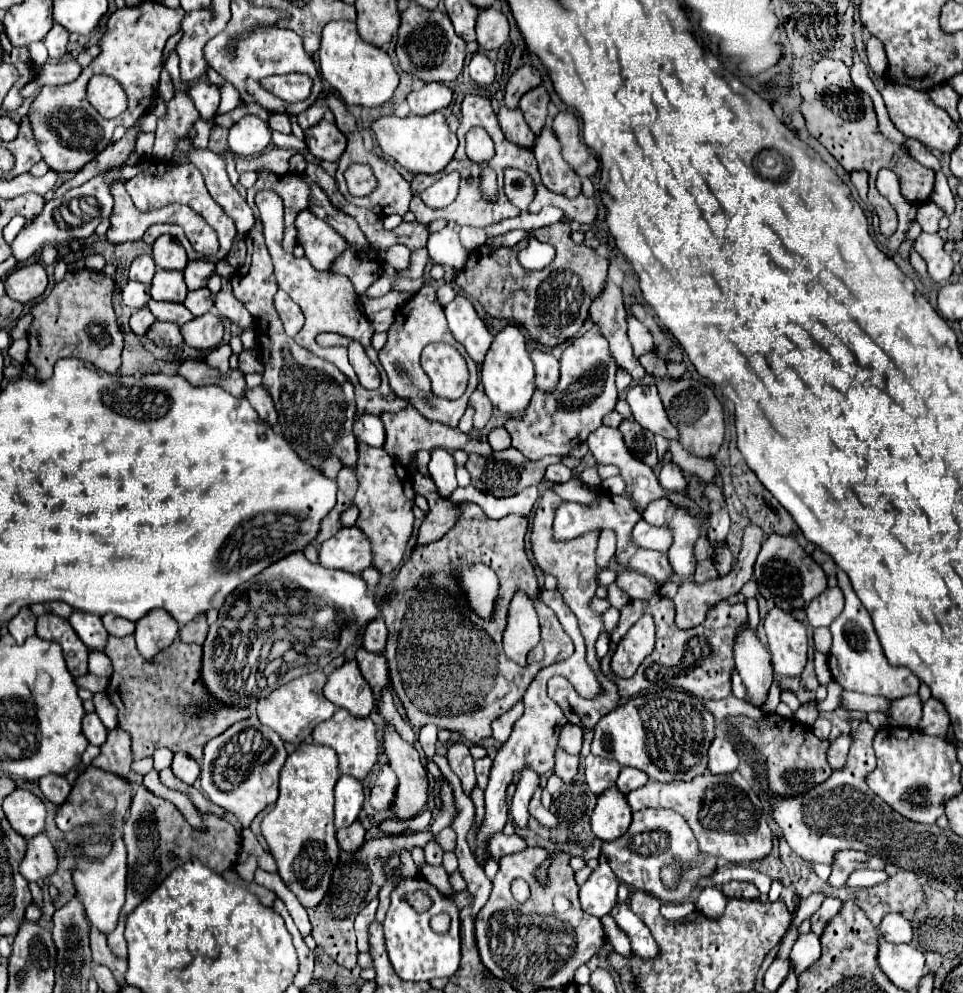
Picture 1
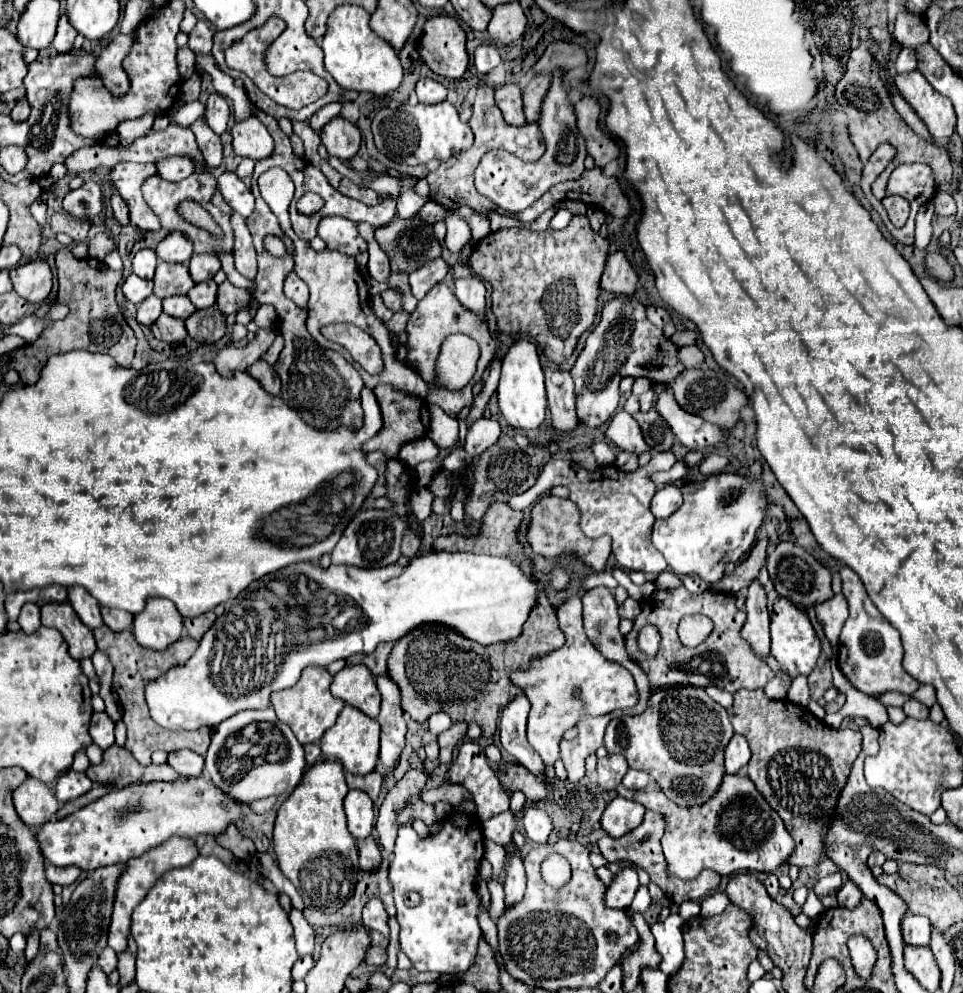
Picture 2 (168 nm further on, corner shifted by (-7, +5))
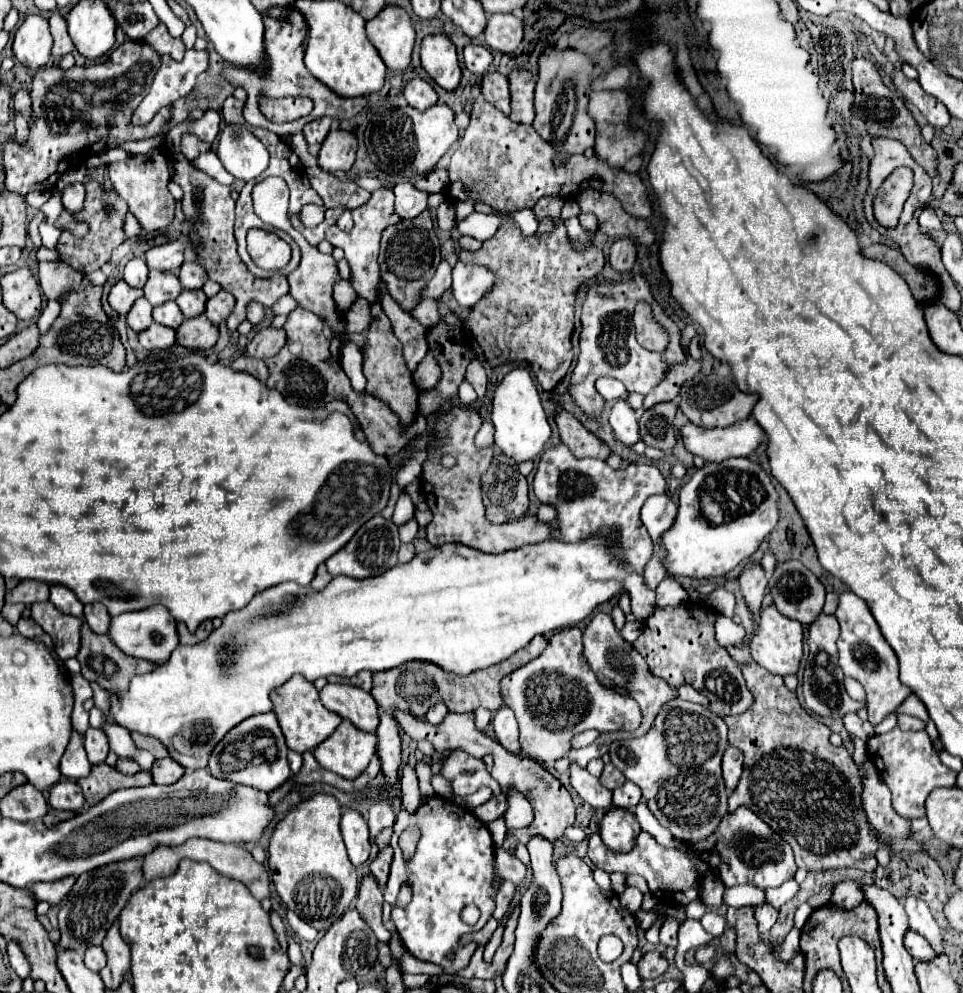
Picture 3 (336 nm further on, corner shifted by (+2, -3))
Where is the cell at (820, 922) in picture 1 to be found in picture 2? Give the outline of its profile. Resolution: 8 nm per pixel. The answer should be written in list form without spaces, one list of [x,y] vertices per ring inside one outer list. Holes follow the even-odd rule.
[[[846,879],[846,883],[838,891],[838,905],[854,909],[860,903],[860,899],[862,899],[862,891],[850,879]]]

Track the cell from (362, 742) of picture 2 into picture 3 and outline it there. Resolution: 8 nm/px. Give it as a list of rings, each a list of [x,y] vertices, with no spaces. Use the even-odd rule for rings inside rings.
[[[341,721],[341,725],[319,743],[313,751],[319,765],[327,771],[333,771],[345,779],[359,777],[375,755],[377,737],[373,733],[359,731],[349,721]]]

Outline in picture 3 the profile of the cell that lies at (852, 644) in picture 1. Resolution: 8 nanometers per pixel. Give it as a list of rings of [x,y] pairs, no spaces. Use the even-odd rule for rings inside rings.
[[[845,591],[839,599],[839,607],[835,611],[835,617],[841,625],[841,637],[837,641],[839,645],[839,665],[845,673],[845,677],[851,677],[859,681],[865,687],[867,693],[867,713],[869,723],[879,725],[889,713],[895,713],[897,707],[911,695],[911,689],[899,681],[899,663],[897,655],[885,641],[885,637],[879,631],[879,625],[875,623],[867,603],[857,597],[851,591]]]

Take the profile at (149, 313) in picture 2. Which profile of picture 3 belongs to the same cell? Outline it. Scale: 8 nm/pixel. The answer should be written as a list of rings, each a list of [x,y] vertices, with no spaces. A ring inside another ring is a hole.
[[[145,297],[137,299],[135,305],[131,307],[131,311],[127,313],[127,325],[129,325],[135,333],[147,329],[147,327],[153,323],[153,319],[151,319],[151,309],[153,309],[153,307],[151,307],[151,303],[149,303]]]

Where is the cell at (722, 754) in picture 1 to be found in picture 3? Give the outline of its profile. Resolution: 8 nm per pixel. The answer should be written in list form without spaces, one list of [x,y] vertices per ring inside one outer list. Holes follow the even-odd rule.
[[[727,747],[723,755],[723,779],[729,791],[733,791],[743,773],[743,753],[735,747]]]

